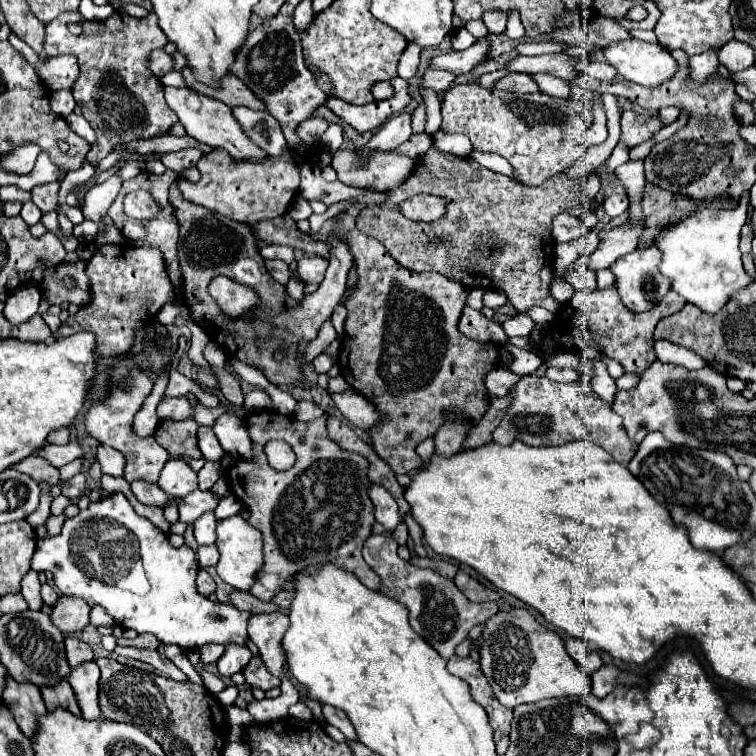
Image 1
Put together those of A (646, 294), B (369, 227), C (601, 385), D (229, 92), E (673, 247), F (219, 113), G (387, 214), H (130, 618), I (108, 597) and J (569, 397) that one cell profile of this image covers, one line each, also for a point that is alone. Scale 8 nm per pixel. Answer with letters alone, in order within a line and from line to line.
A
B G
C
D
E
F
H I
J

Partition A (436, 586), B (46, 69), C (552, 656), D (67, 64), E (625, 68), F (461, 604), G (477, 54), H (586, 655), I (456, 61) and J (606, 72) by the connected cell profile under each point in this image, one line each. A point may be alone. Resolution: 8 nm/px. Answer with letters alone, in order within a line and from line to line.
A F
B D
C
E
G I
H
J

